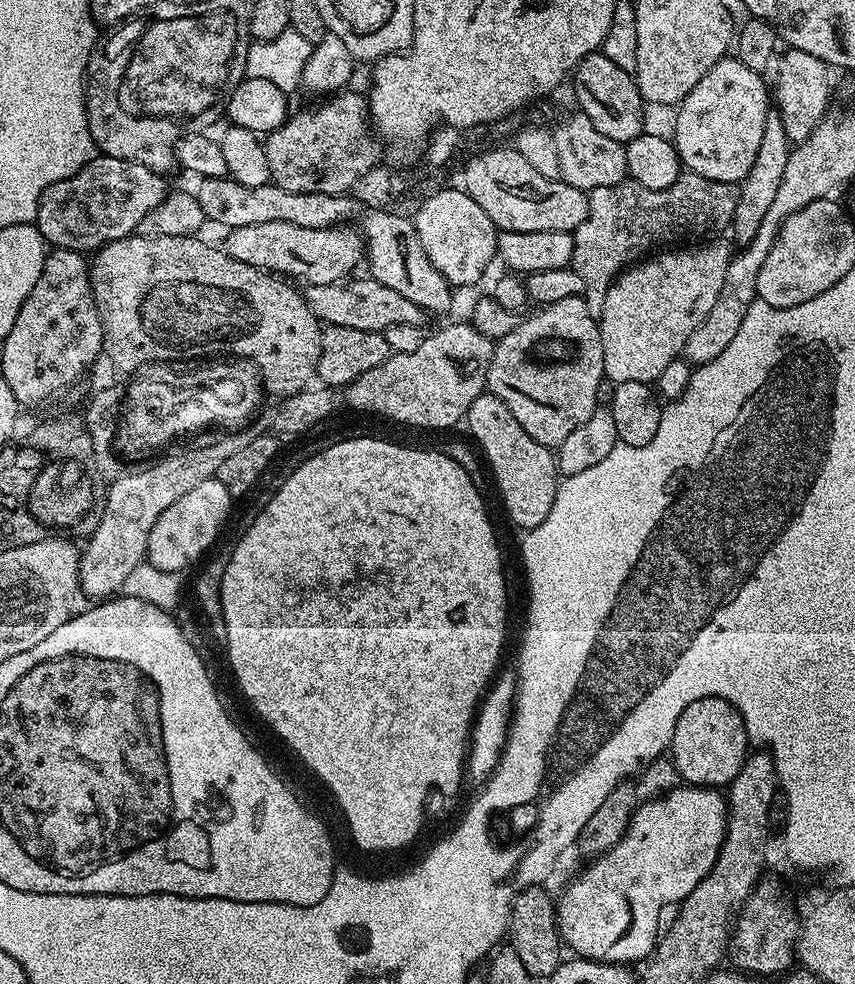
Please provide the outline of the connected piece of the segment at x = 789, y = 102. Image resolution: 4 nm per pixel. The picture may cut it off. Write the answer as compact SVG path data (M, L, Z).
M788 48L775 57L770 84L774 89L774 108L780 113L782 126L786 126L789 141L799 142L810 138L818 122L824 119L829 111L828 75L830 75L828 65L814 58L814 54L806 54L797 48Z

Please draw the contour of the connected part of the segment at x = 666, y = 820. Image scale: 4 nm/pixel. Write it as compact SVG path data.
M677 786L671 790L665 791L663 795L655 800L643 801L632 814L632 820L628 824L626 834L620 839L616 845L608 852L603 852L600 856L595 857L568 885L564 888L564 893L558 896L556 900L556 918L560 930L560 939L565 945L568 944L573 948L577 957L585 960L596 960L604 964L618 964L632 966L635 960L644 962L651 957L652 949L656 947L658 937L662 932L662 924L660 928L660 915L664 912L667 904L672 906L679 905L680 892L690 895L694 890L694 886L698 886L702 882L702 878L706 878L706 874L710 874L710 870L714 866L714 862L720 853L720 847L724 841L726 834L726 822L728 821L728 805L725 797L714 788L697 788L695 786Z

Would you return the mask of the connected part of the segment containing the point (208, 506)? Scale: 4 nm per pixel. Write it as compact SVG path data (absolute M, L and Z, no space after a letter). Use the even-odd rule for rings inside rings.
M220 479L198 482L198 486L182 494L178 502L166 506L158 522L154 522L154 530L150 530L148 539L147 563L154 565L158 570L166 570L173 574L183 573L183 568L188 568L191 564L199 565L205 559L204 551L219 538L232 504L234 498L226 490L226 486L222 486Z

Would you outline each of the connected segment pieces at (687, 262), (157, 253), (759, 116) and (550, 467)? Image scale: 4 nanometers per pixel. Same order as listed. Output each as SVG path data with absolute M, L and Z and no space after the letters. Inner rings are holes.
M722 242L692 246L694 245L677 250L664 250L651 258L641 259L625 268L612 281L598 323L602 334L604 374L616 385L624 382L651 385L659 381L662 370L666 370L666 366L670 366L670 362L674 362L683 353L687 338L690 338L707 314L710 314L710 309L722 290L722 283L725 282L726 267L731 260L732 250Z
M133 234L115 240L99 249L91 257L90 267L90 286L94 294L94 302L98 306L98 314L102 322L104 331L104 351L107 363L115 362L116 368L120 372L128 372L129 369L135 368L137 362L147 359L148 357L161 356L170 354L172 351L194 351L200 352L211 348L235 349L237 356L255 361L260 371L260 376L264 381L264 391L268 394L285 398L307 389L312 384L316 376L316 367L318 366L318 354L320 353L320 334L322 331L321 321L316 319L316 315L310 310L310 306L304 300L304 293L298 287L291 288L287 279L273 274L262 268L255 268L246 262L238 262L238 258L230 258L230 254L225 252L223 247L216 246L211 248L208 244L203 244L200 238L196 236L141 236Z
M725 58L710 66L702 82L698 82L698 86L694 86L694 90L690 90L690 94L686 94L684 101L675 109L674 143L681 165L702 178L739 185L754 166L754 157L758 154L758 145L766 130L769 111L770 88L761 73L750 70L750 66L742 66L742 62L735 58Z
M487 390L470 402L467 424L477 446L488 459L488 468L496 479L505 514L523 530L531 530L546 522L546 514L550 514L550 506L554 506L558 487L558 469L553 449L547 448L542 442L534 442L534 438L522 430L518 418L506 410L506 402Z

